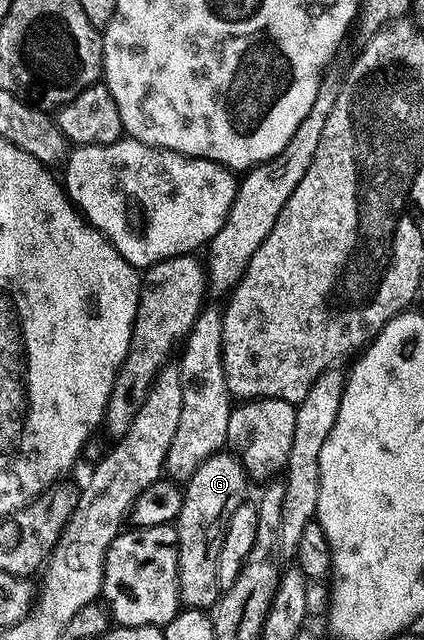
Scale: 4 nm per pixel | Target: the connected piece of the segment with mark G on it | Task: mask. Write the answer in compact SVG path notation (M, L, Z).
M222 450L217 455L207 458L191 474L191 478L184 481L185 497L175 521L177 530L177 585L181 591L181 604L185 608L200 608L209 610L216 605L223 589L219 582L219 550L223 550L223 538L227 534L227 522L231 522L231 514L240 504L246 503L245 491L251 487L251 481L245 474L245 467L240 459L228 451Z

